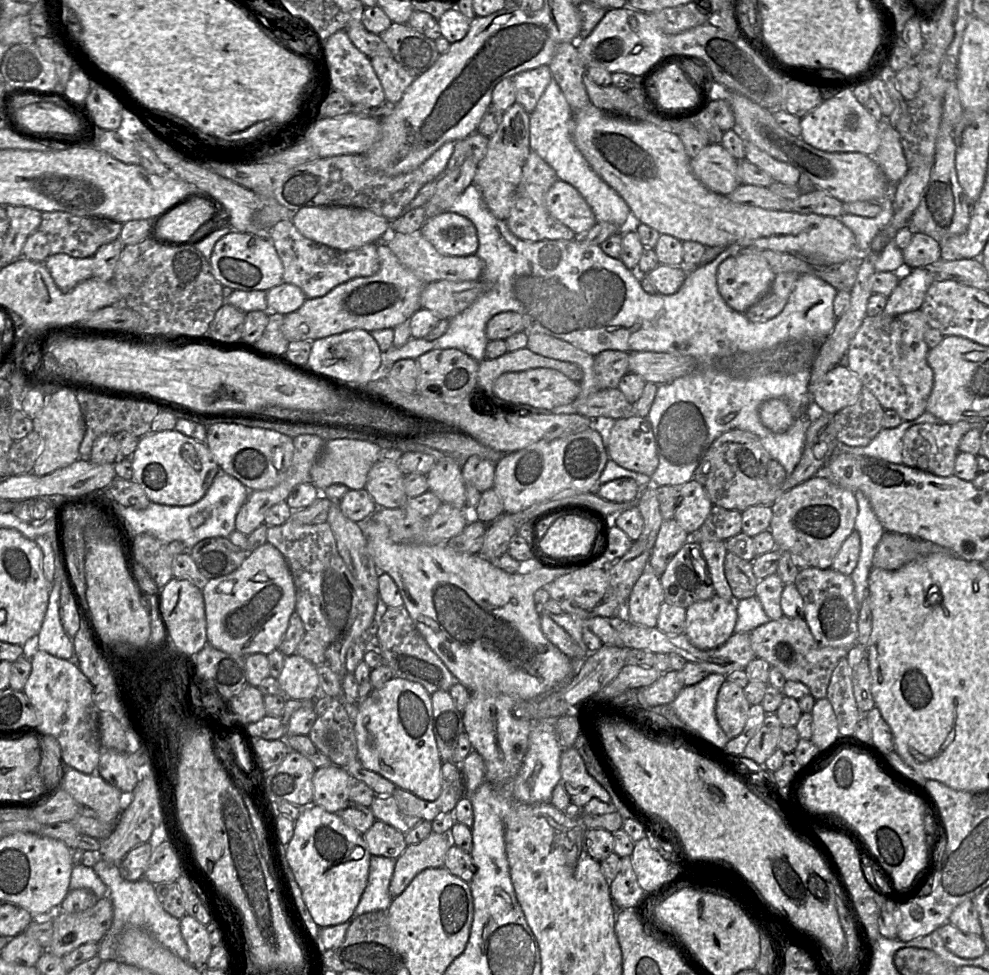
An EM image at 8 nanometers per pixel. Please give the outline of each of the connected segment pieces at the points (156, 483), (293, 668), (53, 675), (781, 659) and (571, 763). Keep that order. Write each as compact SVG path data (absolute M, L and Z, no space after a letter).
M176 431L149 432L139 438L131 456L132 480L139 484L152 503L190 506L206 494L220 468L205 443Z
M297 654L285 657L277 681L289 699L314 700L320 694L316 666Z
M37 650L31 658L32 670L23 688L23 693L39 715L39 726L34 726L42 734L53 736L59 743L61 761L69 768L84 774L97 773L102 752L99 738L98 713L93 702L93 688L80 669L69 660L57 658Z
M782 616L778 620L770 620L750 633L751 647L755 656L766 660L772 667L778 668L786 680L799 681L808 686L810 694L816 699L827 698L828 686L832 673L838 662L847 657L850 648L819 647L815 641L806 621L802 618L788 618Z
M570 747L563 749L560 756L561 783L571 803L584 807L592 798L610 803L608 792L588 773L579 752Z

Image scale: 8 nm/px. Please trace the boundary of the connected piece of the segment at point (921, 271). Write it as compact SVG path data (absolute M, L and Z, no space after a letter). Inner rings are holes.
M904 266L900 273L900 281L887 296L886 306L881 314L894 316L919 309L928 288L936 280L936 277L923 267Z

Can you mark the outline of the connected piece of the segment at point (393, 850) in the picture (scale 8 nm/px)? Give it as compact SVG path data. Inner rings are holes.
M380 820L375 821L363 838L371 856L397 859L407 847L405 834Z

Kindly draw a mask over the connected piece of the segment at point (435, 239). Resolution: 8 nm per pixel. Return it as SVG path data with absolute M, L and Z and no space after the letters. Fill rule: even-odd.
M445 211L427 218L420 233L441 254L468 256L478 249L475 225L455 212Z

